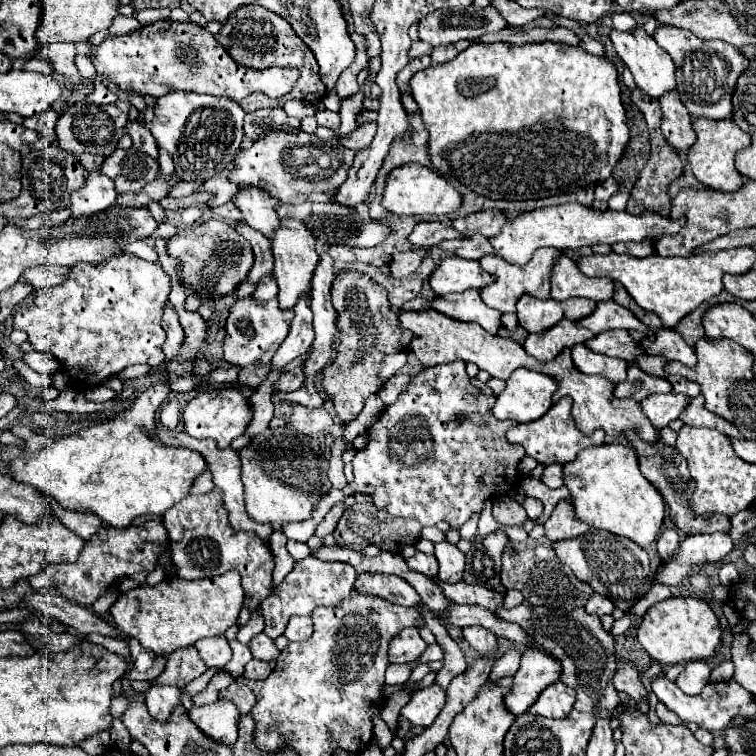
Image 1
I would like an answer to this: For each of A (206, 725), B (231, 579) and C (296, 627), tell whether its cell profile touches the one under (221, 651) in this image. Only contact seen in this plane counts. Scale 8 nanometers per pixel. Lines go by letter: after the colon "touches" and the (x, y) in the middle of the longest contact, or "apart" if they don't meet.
A: apart
B: touches (207, 637)
C: apart

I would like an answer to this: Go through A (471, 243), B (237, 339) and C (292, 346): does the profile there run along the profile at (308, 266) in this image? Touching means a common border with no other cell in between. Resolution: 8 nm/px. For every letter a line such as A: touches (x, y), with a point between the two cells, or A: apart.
A: apart
B: touches (280, 306)
C: touches (299, 298)

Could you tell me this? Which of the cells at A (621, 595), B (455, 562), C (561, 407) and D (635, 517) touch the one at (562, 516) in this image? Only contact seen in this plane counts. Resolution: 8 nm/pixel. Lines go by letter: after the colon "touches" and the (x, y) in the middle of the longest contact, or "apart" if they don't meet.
A: touches (571, 538)
B: apart
C: apart
D: touches (577, 515)

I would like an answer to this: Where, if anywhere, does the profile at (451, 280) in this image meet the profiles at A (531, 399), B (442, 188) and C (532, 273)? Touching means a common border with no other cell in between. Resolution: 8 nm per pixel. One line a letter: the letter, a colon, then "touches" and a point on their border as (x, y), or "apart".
A: apart
B: apart
C: touches (487, 272)

